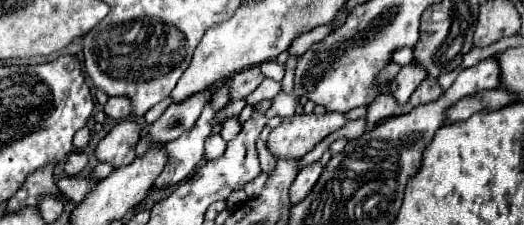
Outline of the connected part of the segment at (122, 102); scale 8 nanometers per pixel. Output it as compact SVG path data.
M110 97L104 105L104 113L112 119L126 119L130 115L130 99L128 97Z

